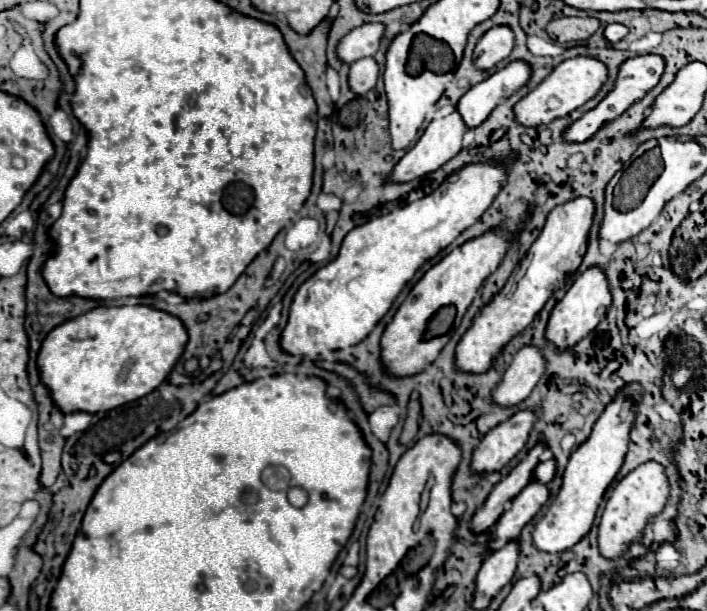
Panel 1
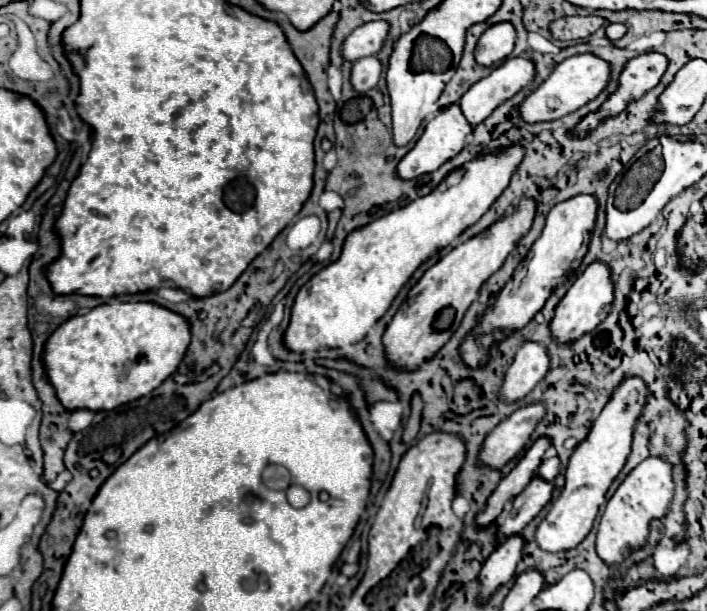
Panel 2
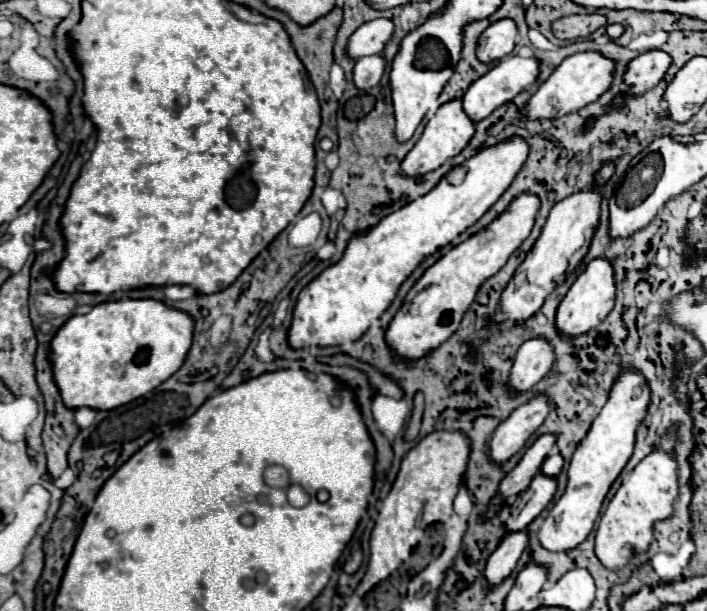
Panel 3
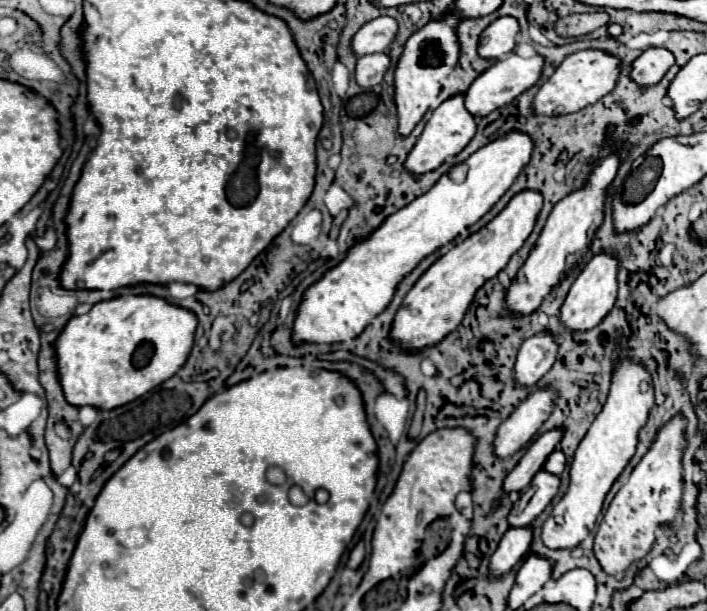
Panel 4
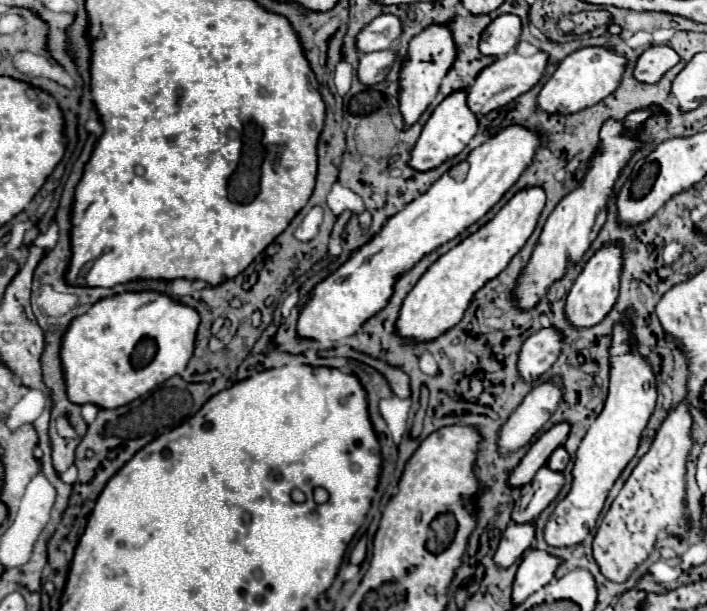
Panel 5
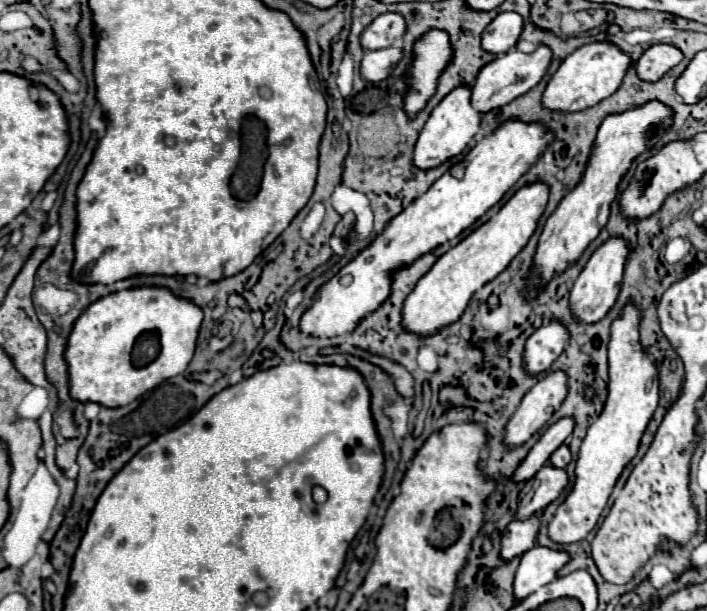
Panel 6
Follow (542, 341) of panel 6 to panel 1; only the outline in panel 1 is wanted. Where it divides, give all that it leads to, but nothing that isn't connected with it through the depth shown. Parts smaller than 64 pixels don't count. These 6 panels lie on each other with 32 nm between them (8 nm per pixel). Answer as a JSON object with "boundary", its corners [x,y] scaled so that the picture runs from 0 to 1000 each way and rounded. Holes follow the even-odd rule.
{"boundary":[[[744,563],[727,583],[724,596],[710,615],[710,625],[696,642],[696,651],[710,664],[736,661],[752,642],[752,635],[761,628],[767,615],[769,579],[764,576],[764,570],[752,570],[752,563]]]}

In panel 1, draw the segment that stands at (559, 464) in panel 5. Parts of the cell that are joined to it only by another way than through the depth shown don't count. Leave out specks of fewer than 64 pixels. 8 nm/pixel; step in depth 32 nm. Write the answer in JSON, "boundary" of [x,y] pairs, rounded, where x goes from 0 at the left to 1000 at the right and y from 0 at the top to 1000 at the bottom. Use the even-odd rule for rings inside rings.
{"boundary":[[[784,750],[764,756],[758,763],[758,769],[755,769],[755,782],[764,786],[764,789],[769,789],[769,792],[775,792],[784,779],[786,779],[786,753]]]}

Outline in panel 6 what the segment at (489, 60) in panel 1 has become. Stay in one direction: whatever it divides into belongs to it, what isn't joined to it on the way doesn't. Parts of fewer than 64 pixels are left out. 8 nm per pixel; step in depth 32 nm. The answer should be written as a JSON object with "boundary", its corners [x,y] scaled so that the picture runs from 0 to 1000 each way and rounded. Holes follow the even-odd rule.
{"boundary":[[[707,20],[685,49],[682,79],[687,85],[710,88],[730,75],[741,46],[741,29],[733,20]]]}

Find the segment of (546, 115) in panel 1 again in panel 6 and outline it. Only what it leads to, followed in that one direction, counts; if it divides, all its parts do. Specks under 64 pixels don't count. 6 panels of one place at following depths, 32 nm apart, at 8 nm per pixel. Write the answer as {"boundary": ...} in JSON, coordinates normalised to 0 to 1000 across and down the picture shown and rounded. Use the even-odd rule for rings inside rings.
{"boundary":[[[860,65],[826,72],[798,95],[798,101],[792,105],[792,111],[772,141],[767,167],[778,180],[798,180],[798,183],[818,183],[843,173],[849,164],[866,157],[866,151],[877,144],[891,105],[894,95]]]}

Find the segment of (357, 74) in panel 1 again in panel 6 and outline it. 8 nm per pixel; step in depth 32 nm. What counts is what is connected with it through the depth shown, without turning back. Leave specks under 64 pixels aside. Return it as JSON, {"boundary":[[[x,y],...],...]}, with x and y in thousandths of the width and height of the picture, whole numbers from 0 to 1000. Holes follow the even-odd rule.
{"boundary":[[[560,75],[515,85],[512,108],[509,108],[512,128],[526,137],[546,131],[552,118],[560,111],[560,105],[569,98],[569,92],[571,92],[569,79],[560,79]]]}

